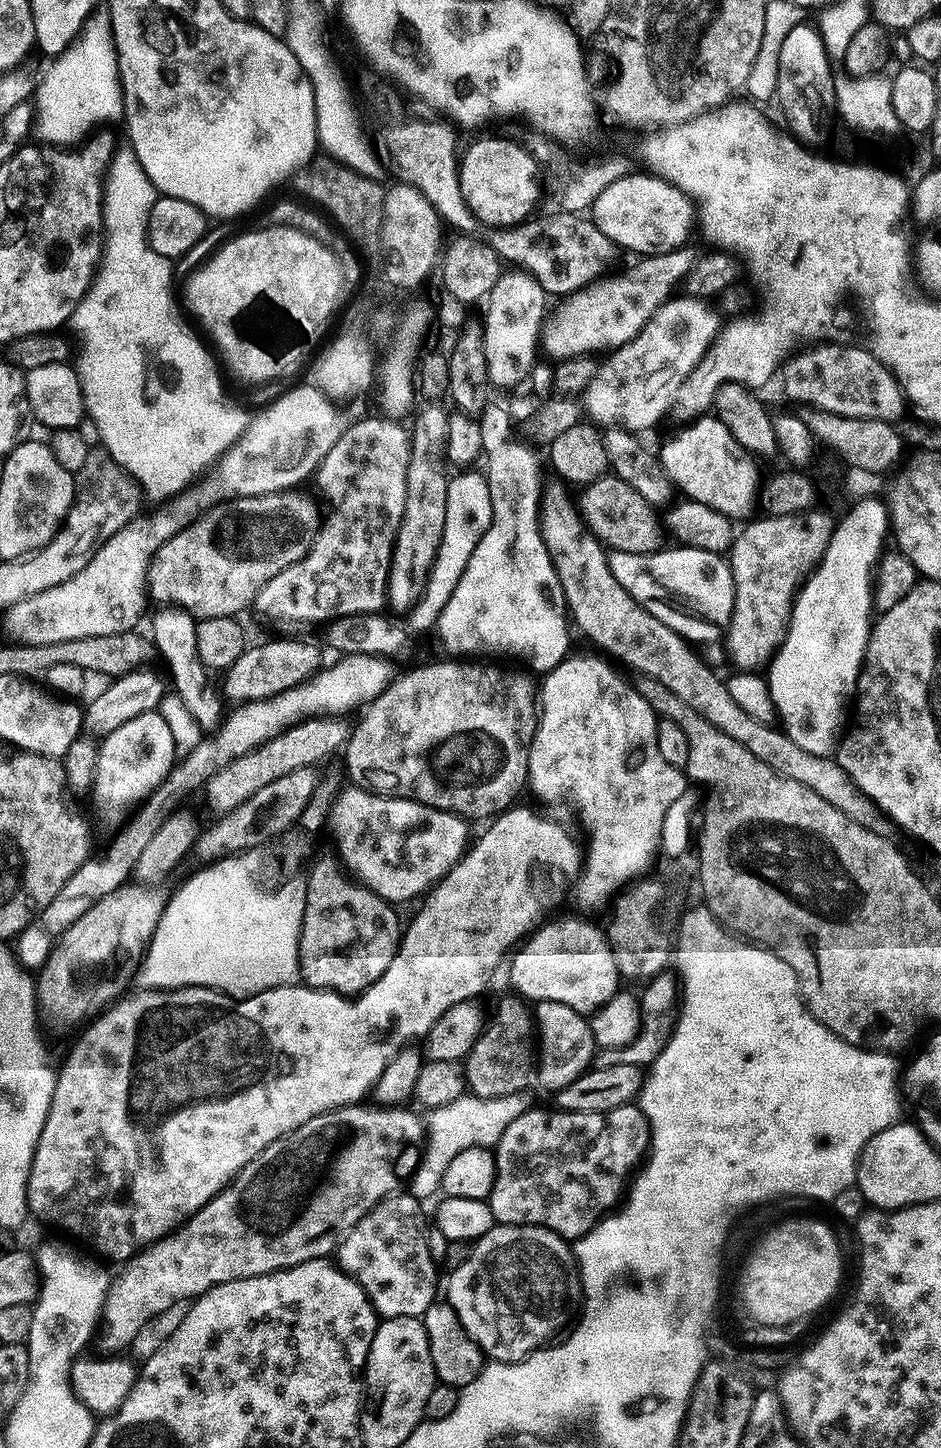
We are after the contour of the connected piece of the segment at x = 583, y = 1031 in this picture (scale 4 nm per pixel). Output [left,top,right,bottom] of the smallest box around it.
[534,1001,598,1094]

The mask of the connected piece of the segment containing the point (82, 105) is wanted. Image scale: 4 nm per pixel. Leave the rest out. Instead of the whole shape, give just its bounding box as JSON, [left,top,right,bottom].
[34,10,124,146]

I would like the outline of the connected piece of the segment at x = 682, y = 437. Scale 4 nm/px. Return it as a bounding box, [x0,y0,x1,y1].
[660,414,758,522]

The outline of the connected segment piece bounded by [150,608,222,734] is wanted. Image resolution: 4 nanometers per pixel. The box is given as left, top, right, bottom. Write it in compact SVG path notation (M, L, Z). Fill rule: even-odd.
M168 608L160 611L158 616L152 620L152 634L150 640L157 653L164 655L172 670L170 684L174 687L175 695L182 698L186 710L194 714L194 718L200 723L205 733L212 734L219 729L222 723L222 711L220 712L221 695L214 687L208 688L209 669L204 667L198 658L198 638L196 637L196 617L189 615L183 609Z

